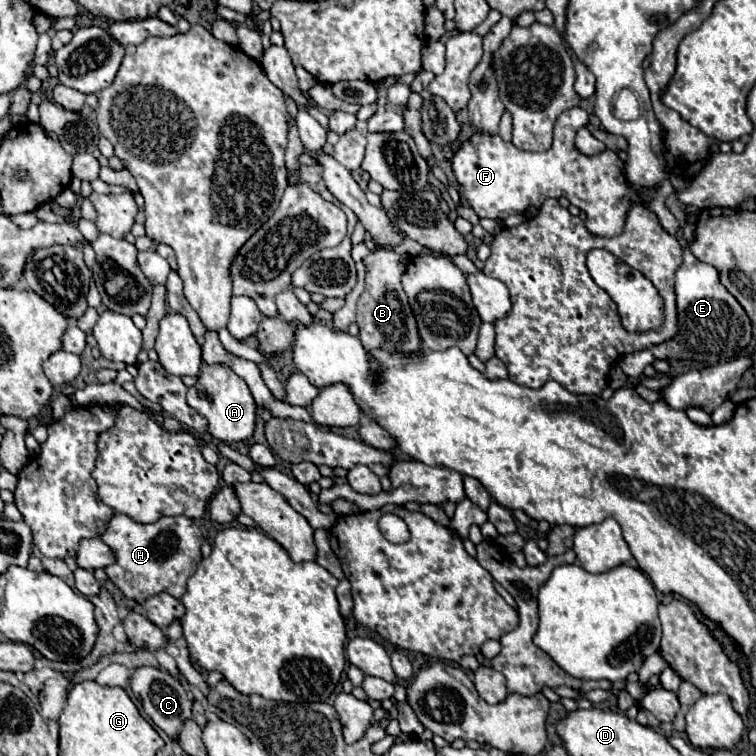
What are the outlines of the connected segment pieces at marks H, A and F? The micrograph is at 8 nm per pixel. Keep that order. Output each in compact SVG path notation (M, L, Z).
M115 514L101 540L115 552L115 564L107 566L109 580L131 600L143 604L147 598L167 592L181 598L187 580L201 562L201 530L187 516L163 516L153 524L141 524L125 514Z
M202 362L201 374L195 386L187 392L187 404L201 412L207 420L209 434L221 442L241 442L253 436L255 430L255 400L249 392L249 386L243 378L239 378L229 366L225 364L205 364Z
M579 106L567 110L561 114L561 118L555 122L555 134L553 134L553 146L547 152L525 152L515 148L511 142L503 142L499 134L485 136L485 132L475 132L467 142L461 144L461 148L453 156L453 174L459 182L459 192L465 198L465 202L475 210L479 218L493 218L493 220L505 220L511 214L525 214L529 206L541 208L543 200L547 198L561 198L565 196L571 204L581 208L587 214L587 228L589 232L597 236L619 236L625 230L625 216L629 214L629 208L633 202L627 194L649 194L649 188L631 188L631 184L625 180L625 164L613 150L605 150L601 154L587 156L575 148L575 134L583 124L583 110Z

